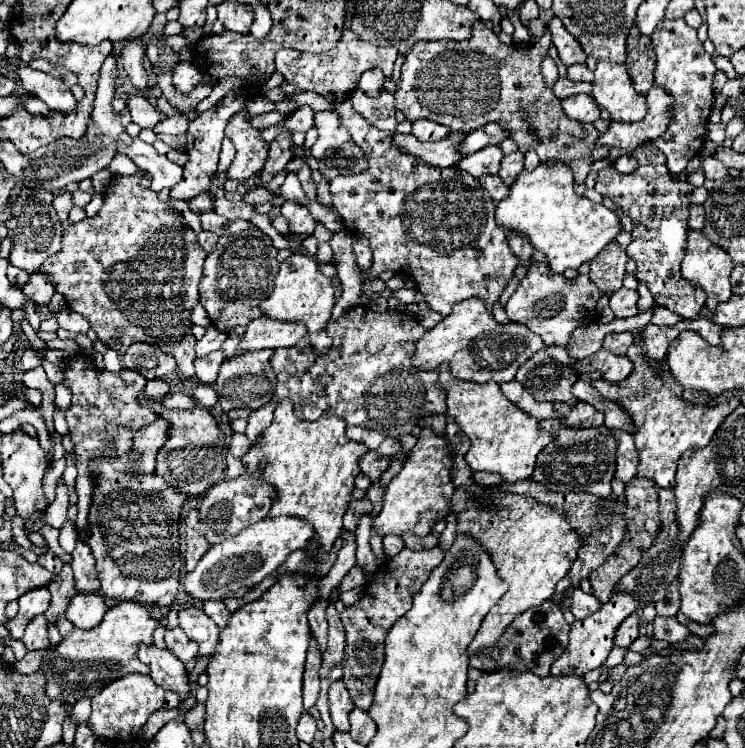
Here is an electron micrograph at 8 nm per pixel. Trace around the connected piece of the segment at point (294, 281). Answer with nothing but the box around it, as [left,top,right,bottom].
[259,254,335,354]

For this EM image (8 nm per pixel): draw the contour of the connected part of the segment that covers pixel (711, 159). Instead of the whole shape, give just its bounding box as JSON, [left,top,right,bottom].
[701,156,727,180]

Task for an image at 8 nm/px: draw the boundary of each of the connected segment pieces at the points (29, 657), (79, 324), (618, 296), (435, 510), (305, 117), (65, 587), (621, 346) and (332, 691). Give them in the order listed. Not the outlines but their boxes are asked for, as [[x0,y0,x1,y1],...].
[[13,650,43,674],[55,310,89,334],[609,288,637,318],[373,428,455,536],[285,106,313,132],[45,564,75,622],[603,332,633,356],[329,680,355,730]]

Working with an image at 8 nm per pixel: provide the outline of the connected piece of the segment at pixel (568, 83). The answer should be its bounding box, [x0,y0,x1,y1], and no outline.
[553,78,591,98]

